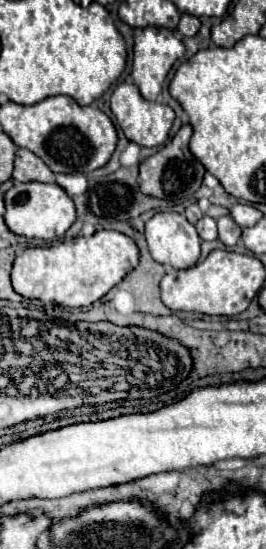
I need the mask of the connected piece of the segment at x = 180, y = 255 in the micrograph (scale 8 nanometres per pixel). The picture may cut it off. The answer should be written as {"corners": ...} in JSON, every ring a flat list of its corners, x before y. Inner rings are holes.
{"corners":[[156,213,146,221,144,235,152,257,174,269,188,269,200,257,200,237,180,213]]}

